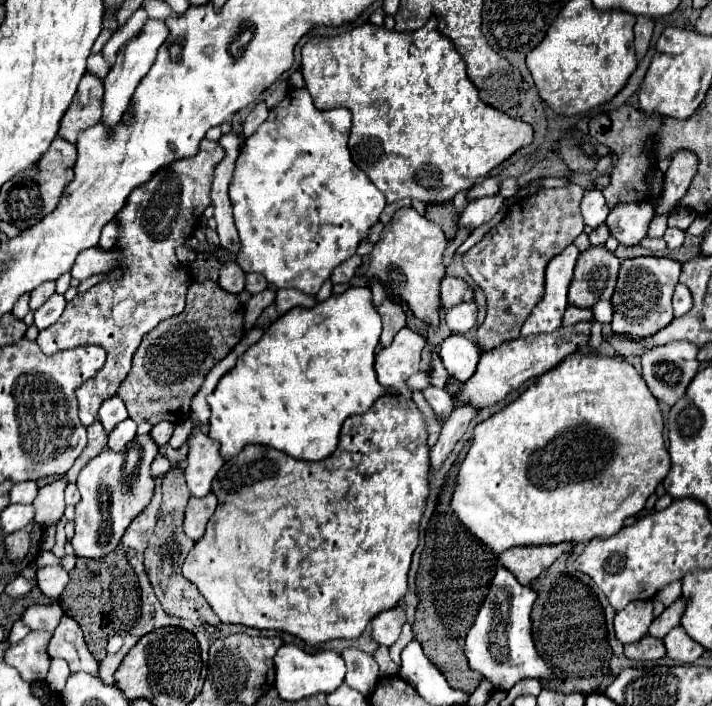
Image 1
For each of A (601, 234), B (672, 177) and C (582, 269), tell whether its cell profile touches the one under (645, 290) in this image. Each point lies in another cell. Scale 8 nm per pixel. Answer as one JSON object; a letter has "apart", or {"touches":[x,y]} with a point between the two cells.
{"A":"apart","B":"apart","C":{"touches":[616,280]}}

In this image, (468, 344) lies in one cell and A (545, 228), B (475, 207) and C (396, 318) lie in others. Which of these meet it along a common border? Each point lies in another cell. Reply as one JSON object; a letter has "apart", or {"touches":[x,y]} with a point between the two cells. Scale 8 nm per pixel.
{"A":{"touches":[476,343]},"B":"apart","C":"apart"}

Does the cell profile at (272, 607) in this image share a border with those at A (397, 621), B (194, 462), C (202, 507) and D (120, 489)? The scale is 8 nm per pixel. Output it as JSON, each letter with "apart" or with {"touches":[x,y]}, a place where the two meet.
{"A":{"touches":[383,609]},"B":{"touches":[216,473]},"C":{"touches":[209,518]},"D":"apart"}

